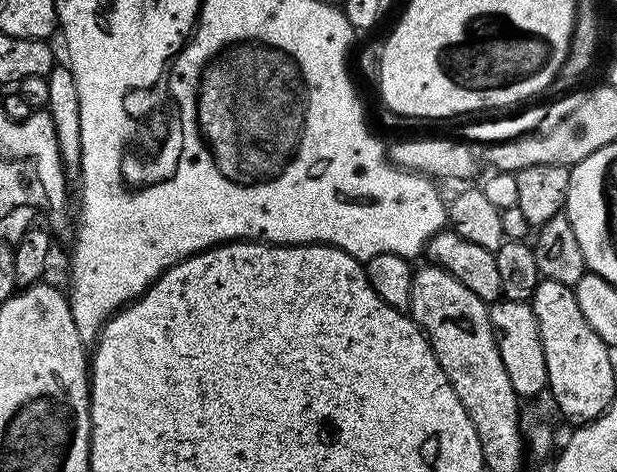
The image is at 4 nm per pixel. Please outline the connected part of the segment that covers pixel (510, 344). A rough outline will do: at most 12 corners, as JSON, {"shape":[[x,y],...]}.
{"shape":[[530,301],[489,313],[519,398],[545,394],[548,367]]}

